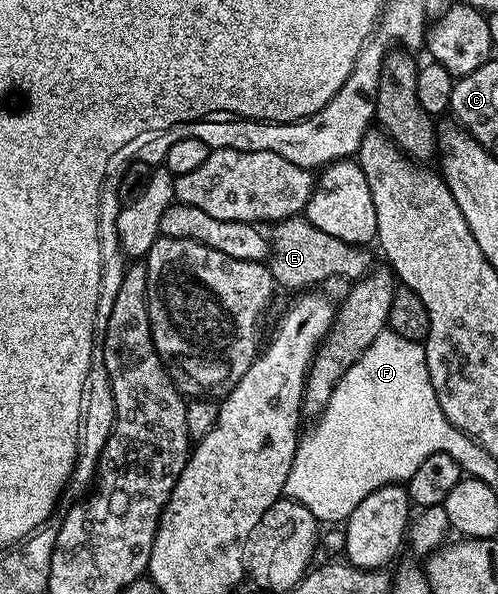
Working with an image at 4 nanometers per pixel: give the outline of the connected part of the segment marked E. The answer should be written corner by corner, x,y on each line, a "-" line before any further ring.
305,216
282,218
273,223
274,234
269,235
270,252
268,265
275,283
286,290
302,292
314,288
317,282
326,282
329,278
350,278
357,280
370,273
372,263
365,245
354,245
330,236
316,228

